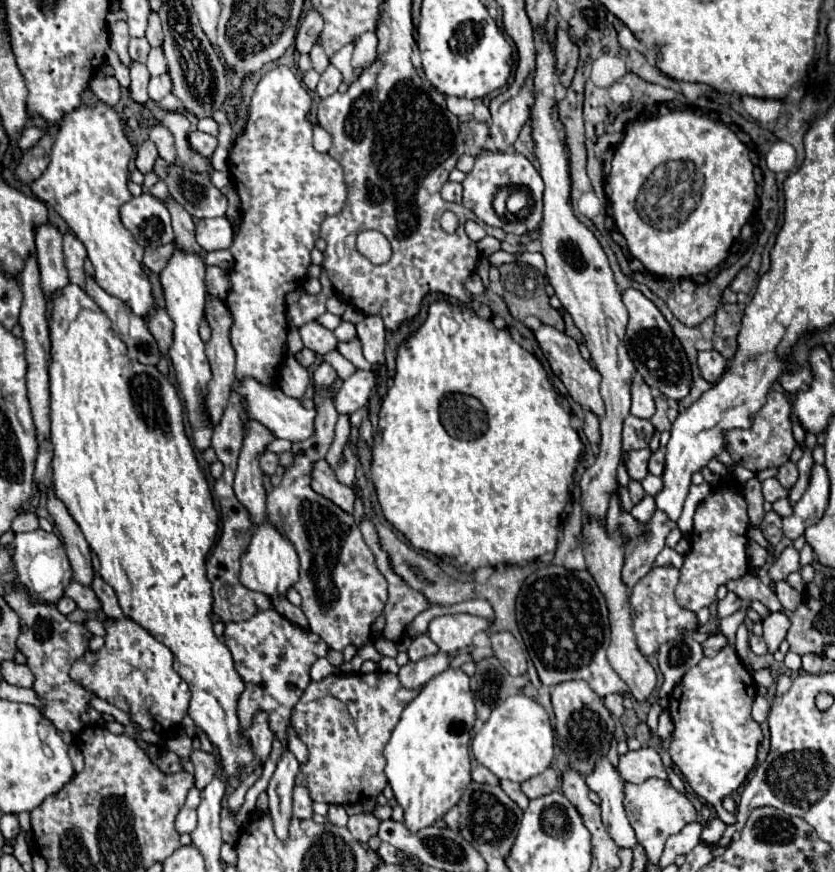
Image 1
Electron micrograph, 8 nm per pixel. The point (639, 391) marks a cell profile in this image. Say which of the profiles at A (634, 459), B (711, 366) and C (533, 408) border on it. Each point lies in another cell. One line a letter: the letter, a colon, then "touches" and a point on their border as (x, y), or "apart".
A: apart
B: apart
C: apart

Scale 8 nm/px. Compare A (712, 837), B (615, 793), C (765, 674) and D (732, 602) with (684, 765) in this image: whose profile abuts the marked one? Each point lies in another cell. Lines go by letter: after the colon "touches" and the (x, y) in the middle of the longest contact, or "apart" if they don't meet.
A: touches (721, 820)
B: apart
C: touches (754, 681)
D: touches (730, 614)

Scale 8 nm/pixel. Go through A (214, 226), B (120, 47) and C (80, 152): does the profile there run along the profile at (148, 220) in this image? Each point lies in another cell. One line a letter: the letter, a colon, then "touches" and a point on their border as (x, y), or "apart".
A: apart
B: apart
C: touches (126, 227)

